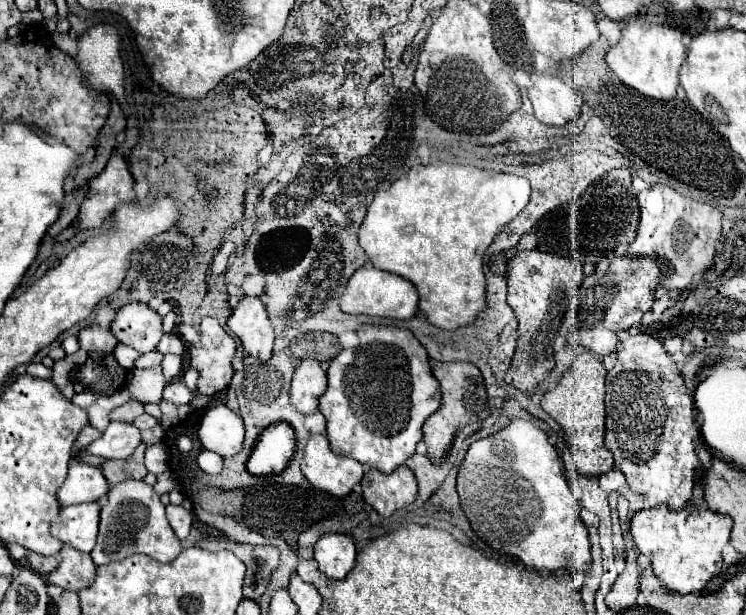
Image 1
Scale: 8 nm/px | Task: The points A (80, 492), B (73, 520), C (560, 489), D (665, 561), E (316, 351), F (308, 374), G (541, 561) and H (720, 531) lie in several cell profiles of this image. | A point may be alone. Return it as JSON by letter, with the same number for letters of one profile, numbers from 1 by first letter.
{"A":1,"B":2,"C":3,"D":4,"E":5,"F":6,"G":3,"H":4}

